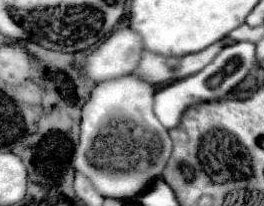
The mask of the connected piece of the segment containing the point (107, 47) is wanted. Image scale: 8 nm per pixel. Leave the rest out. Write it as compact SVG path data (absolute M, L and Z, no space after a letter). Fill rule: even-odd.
M128 27L116 29L100 43L100 47L90 51L82 71L96 83L116 79L134 71L140 61L140 53L142 47L138 33L132 33Z

